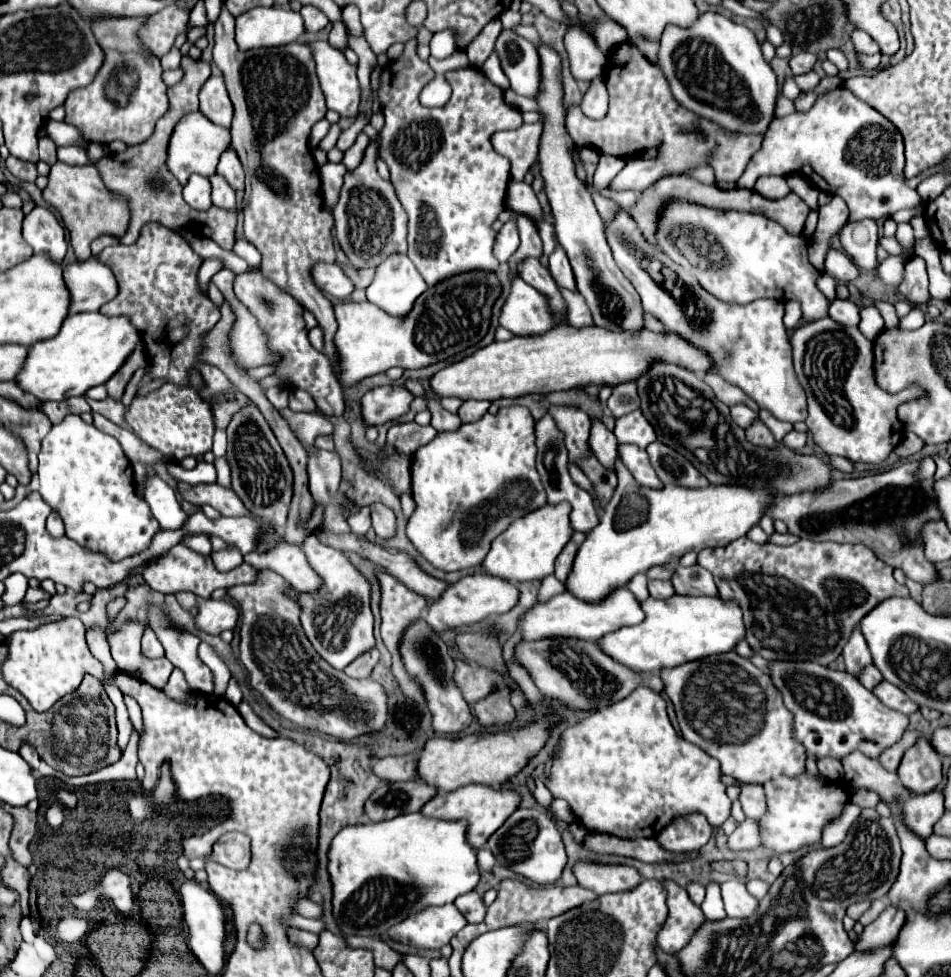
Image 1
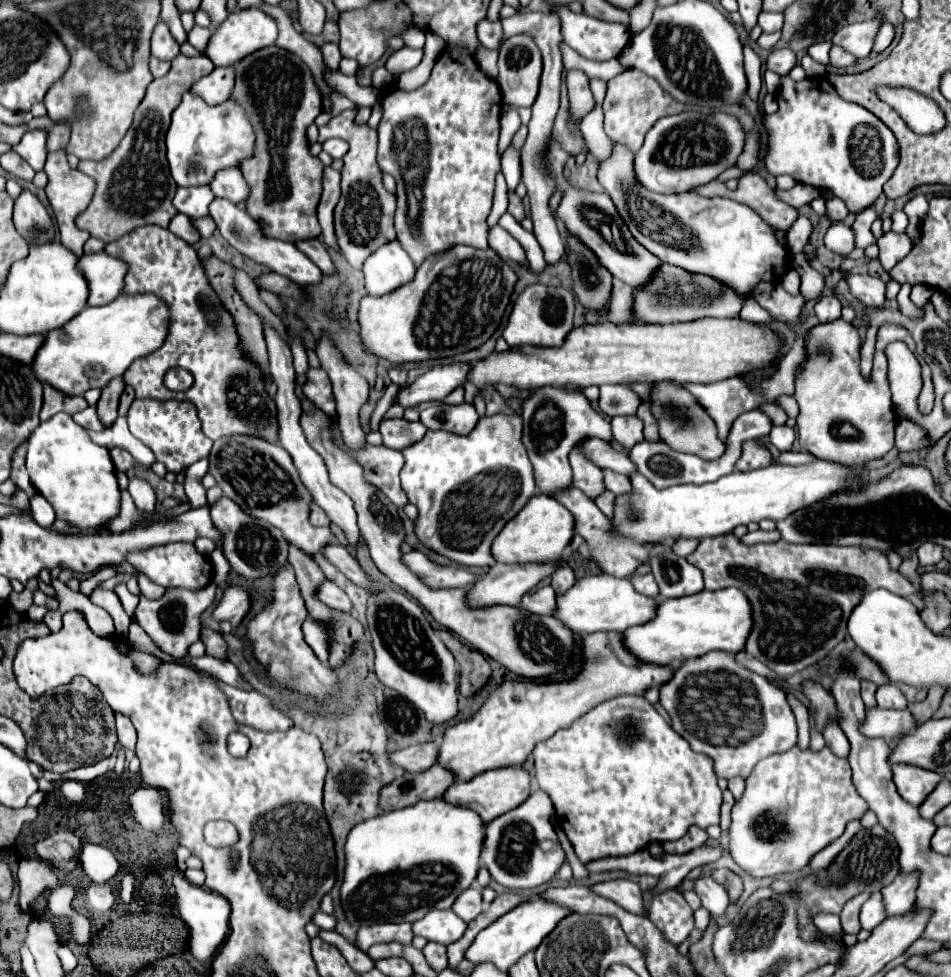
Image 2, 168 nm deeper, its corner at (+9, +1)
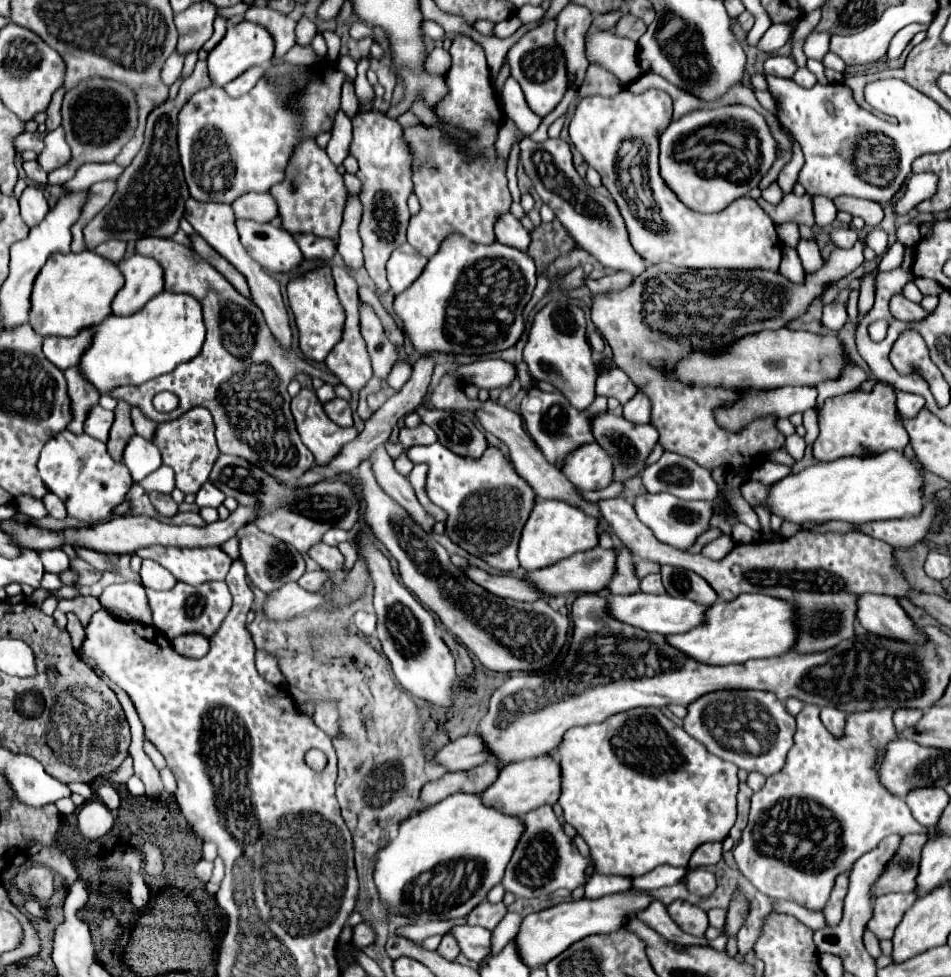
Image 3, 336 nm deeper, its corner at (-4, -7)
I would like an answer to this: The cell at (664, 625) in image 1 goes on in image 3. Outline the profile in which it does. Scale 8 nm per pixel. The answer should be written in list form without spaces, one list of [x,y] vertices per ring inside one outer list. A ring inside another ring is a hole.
[[[741,594],[731,602],[719,600],[705,610],[705,622],[685,634],[665,636],[667,644],[703,664],[741,664],[753,658],[771,658],[793,646],[793,608],[765,594]]]

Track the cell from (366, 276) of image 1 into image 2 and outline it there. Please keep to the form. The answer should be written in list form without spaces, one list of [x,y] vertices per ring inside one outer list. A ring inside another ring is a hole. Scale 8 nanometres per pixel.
[[[312,238],[312,240],[300,240],[296,242],[296,248],[300,252],[304,252],[312,262],[316,262],[316,266],[324,272],[324,274],[332,274],[334,272],[334,264],[330,260],[330,254],[326,250],[326,246],[318,240],[318,238]]]

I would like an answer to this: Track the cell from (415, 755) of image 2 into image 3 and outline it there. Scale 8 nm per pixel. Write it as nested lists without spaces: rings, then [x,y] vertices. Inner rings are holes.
[[[477,734],[453,740],[435,754],[435,762],[445,766],[449,772],[469,770],[487,760],[489,760],[489,756],[485,756],[485,748],[481,748]]]

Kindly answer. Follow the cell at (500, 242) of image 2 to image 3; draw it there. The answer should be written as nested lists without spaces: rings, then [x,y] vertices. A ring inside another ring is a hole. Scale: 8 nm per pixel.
[[[505,214],[501,220],[497,220],[495,234],[497,234],[497,242],[517,248],[521,252],[527,252],[531,244],[531,234],[523,228],[519,220],[513,218],[513,214]]]

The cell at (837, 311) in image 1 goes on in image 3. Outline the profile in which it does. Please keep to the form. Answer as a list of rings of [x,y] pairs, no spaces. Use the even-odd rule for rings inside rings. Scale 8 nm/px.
[[[831,302],[823,308],[823,324],[829,330],[841,330],[847,322],[847,308],[841,302]]]

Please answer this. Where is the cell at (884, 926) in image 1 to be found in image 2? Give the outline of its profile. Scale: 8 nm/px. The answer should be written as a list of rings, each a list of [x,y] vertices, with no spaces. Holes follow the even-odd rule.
[[[918,872],[898,874],[892,884],[884,886],[882,896],[888,916],[906,914],[916,902],[916,888],[918,888]]]

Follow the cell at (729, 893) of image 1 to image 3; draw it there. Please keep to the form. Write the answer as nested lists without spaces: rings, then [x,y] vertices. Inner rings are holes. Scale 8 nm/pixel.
[[[703,868],[691,870],[691,872],[687,872],[687,888],[689,888],[689,892],[693,892],[693,894],[697,894],[697,896],[707,898],[707,896],[711,896],[711,894],[715,892],[715,888],[717,888],[715,874],[709,872],[709,870],[703,870]]]

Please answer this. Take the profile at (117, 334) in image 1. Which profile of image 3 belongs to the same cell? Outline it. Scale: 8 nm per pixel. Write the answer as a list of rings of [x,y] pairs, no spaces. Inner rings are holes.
[[[161,292],[131,316],[109,314],[95,326],[91,346],[77,364],[81,376],[101,394],[127,384],[143,384],[151,378],[173,372],[177,364],[199,354],[205,340],[201,304],[189,294]]]

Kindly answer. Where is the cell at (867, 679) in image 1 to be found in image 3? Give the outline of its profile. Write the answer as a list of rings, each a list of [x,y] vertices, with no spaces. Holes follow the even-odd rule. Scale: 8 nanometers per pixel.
[[[807,704],[797,714],[795,746],[787,754],[787,762],[781,772],[767,778],[765,786],[753,794],[747,828],[741,840],[733,848],[733,856],[741,874],[763,894],[779,900],[793,900],[811,910],[823,910],[835,878],[851,870],[857,858],[875,848],[879,840],[889,834],[921,834],[927,832],[917,820],[913,820],[909,806],[903,798],[895,798],[881,784],[873,772],[873,744],[883,748],[897,738],[893,726],[893,710],[865,710],[847,716],[845,736],[837,740],[827,732],[819,718],[819,706]]]

